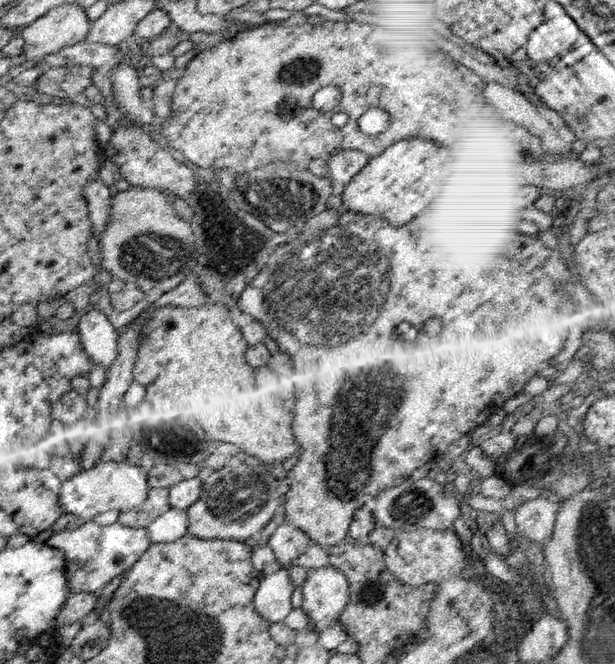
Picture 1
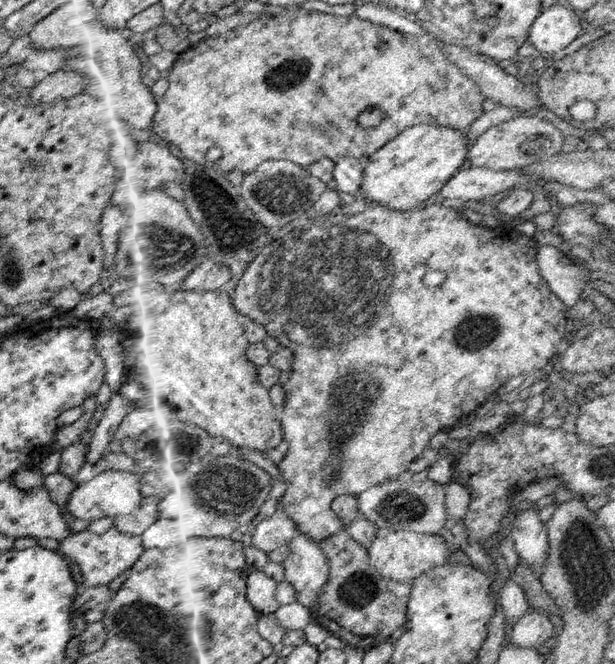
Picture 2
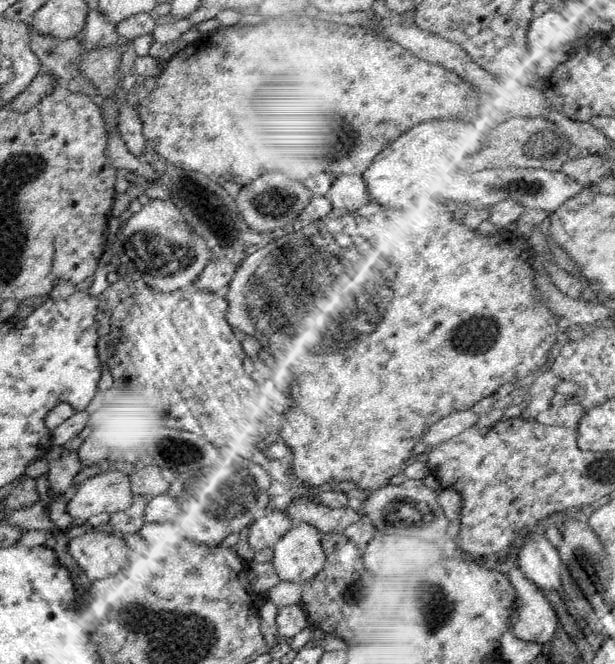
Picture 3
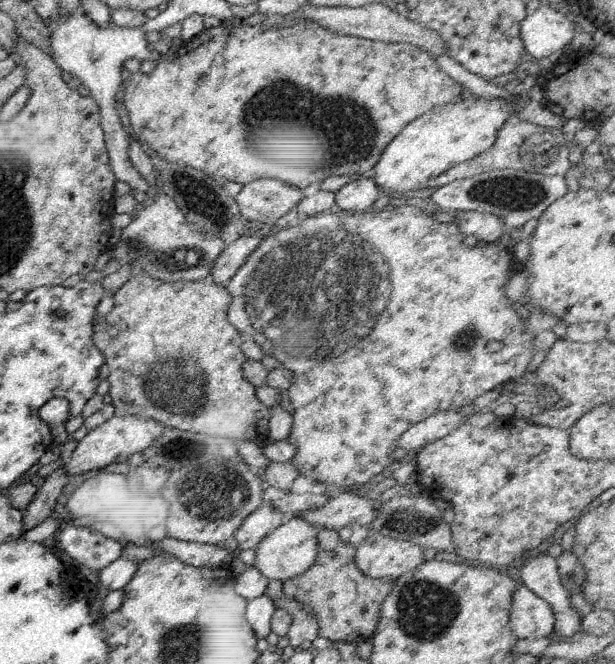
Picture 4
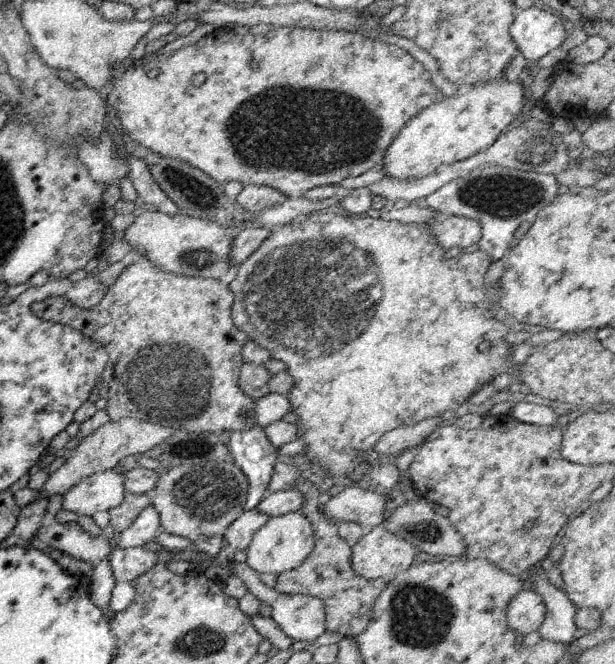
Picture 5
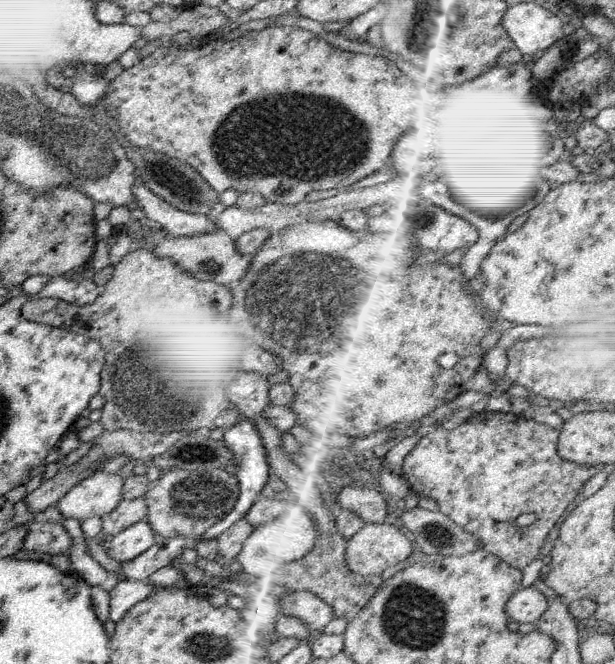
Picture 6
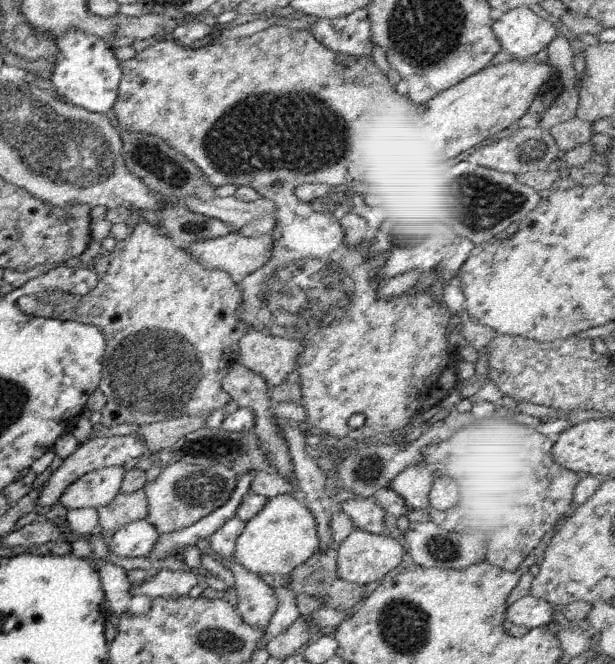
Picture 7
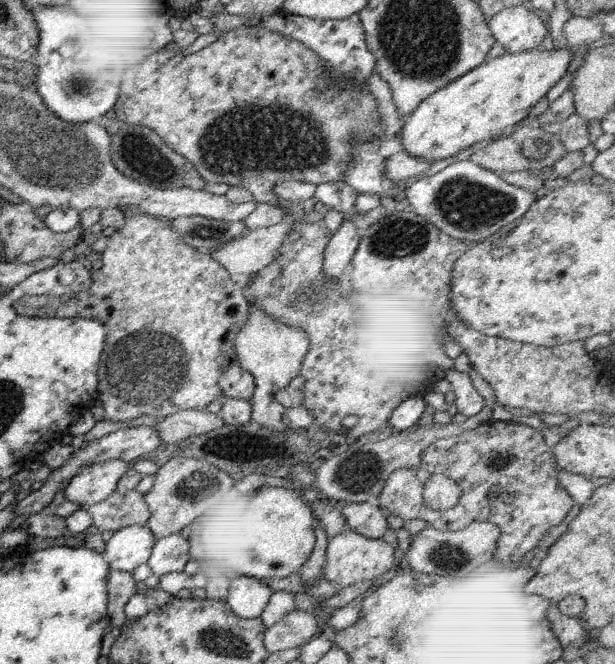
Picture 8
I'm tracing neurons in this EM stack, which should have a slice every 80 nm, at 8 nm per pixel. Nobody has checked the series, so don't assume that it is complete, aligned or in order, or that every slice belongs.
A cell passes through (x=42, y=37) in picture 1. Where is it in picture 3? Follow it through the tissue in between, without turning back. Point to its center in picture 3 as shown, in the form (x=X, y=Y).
(x=63, y=16)

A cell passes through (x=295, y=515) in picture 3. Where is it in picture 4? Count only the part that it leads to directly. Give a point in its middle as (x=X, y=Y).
(x=347, y=509)

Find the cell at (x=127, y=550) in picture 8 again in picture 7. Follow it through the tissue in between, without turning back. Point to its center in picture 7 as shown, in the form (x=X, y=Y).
(x=135, y=539)

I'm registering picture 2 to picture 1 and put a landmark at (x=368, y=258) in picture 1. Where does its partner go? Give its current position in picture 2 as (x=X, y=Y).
(x=373, y=252)

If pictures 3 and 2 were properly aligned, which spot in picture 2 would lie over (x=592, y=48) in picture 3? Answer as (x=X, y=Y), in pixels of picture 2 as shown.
(x=589, y=46)

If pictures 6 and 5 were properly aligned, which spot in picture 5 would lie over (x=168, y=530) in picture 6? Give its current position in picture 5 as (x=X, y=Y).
(x=170, y=524)

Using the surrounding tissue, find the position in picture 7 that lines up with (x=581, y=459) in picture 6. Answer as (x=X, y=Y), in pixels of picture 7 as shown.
(x=579, y=465)

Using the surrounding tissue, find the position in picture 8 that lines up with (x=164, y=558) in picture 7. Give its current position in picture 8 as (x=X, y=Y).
(x=164, y=558)

